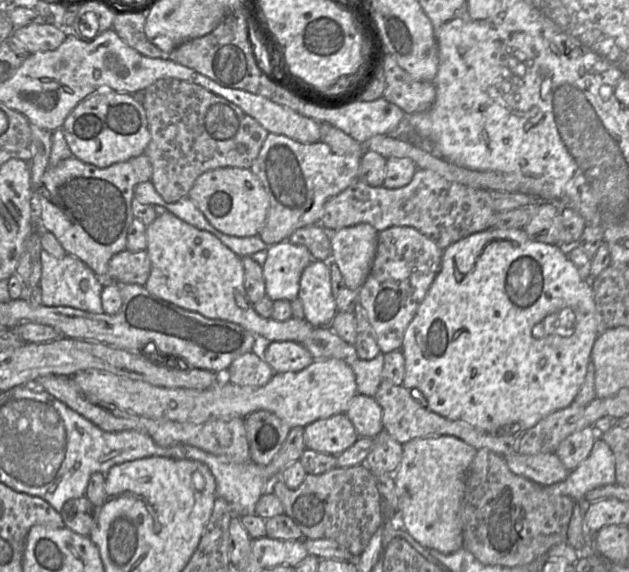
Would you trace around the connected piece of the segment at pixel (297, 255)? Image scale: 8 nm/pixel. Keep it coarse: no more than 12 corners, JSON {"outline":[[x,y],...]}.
{"outline":[[282,241],[266,249],[266,296],[298,298],[313,259],[304,245]]}

